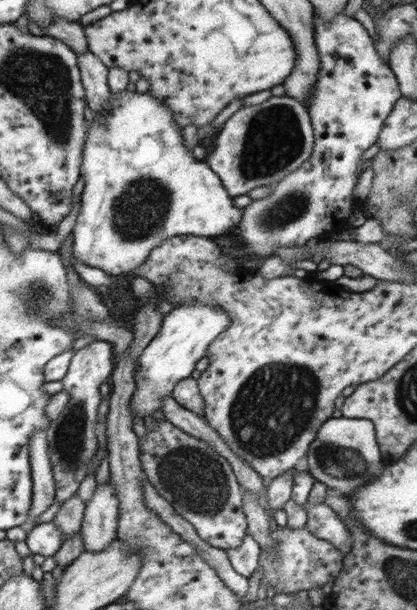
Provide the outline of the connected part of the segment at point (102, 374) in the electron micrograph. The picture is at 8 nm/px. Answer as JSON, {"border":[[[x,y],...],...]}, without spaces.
{"border":[[[89,345],[75,351],[70,362],[69,372],[62,378],[63,388],[69,392],[69,402],[55,420],[50,421],[46,428],[47,441],[49,441],[49,456],[53,465],[53,477],[56,488],[61,488],[55,496],[59,503],[71,499],[71,494],[77,492],[79,482],[85,474],[87,462],[95,454],[97,438],[95,438],[95,416],[99,410],[101,400],[101,384],[111,376],[113,370],[113,352],[89,352]]]}

